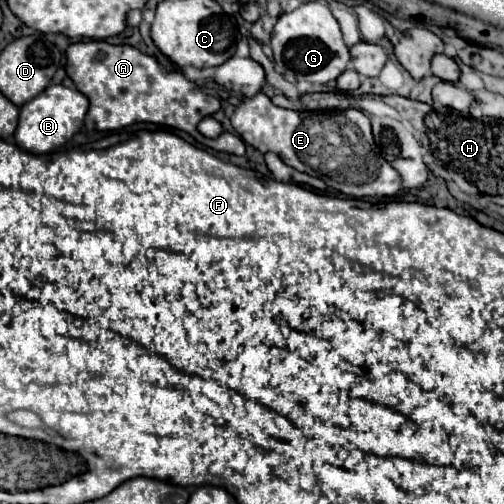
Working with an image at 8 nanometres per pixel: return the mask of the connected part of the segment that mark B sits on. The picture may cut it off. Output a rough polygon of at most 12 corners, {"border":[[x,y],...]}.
{"border":[[52,83],[20,107],[16,145],[54,151],[78,133],[86,95]]}

